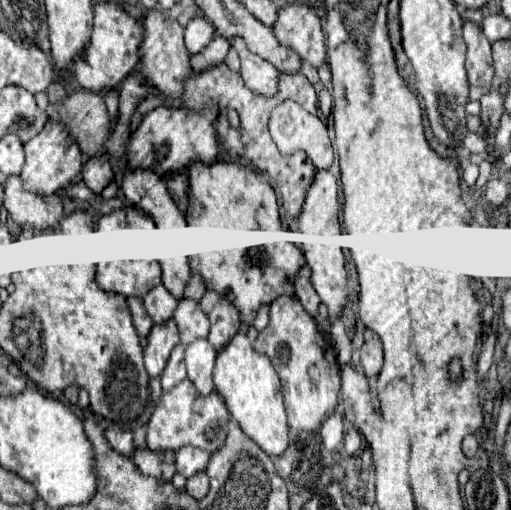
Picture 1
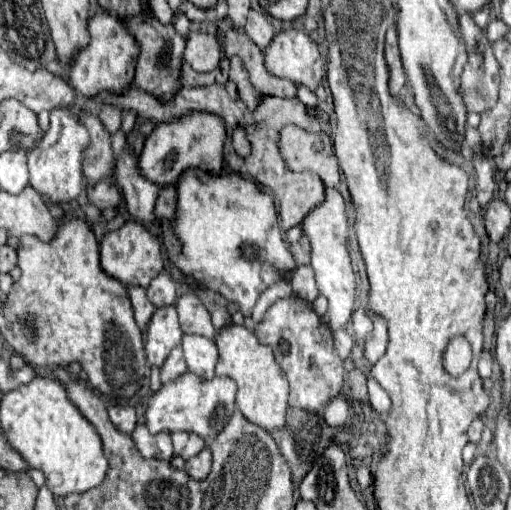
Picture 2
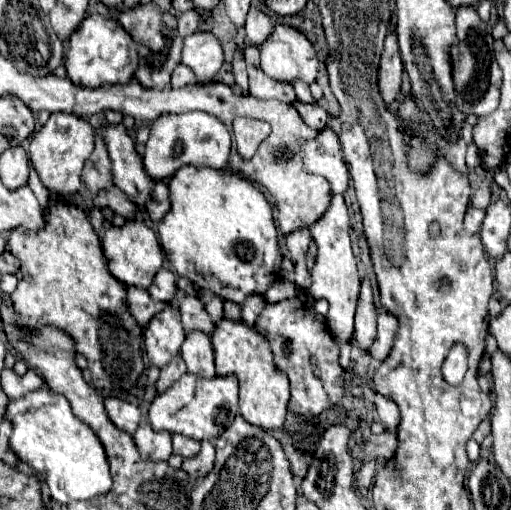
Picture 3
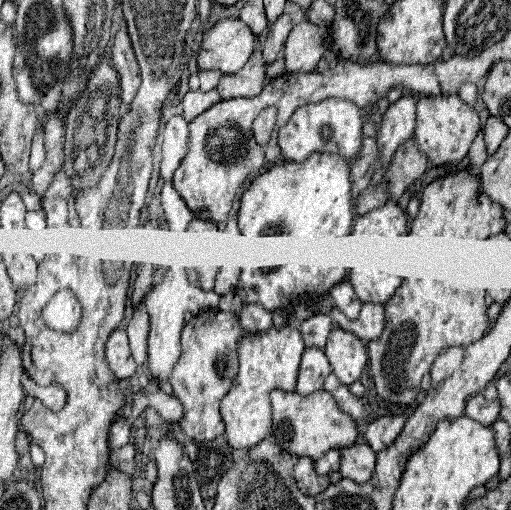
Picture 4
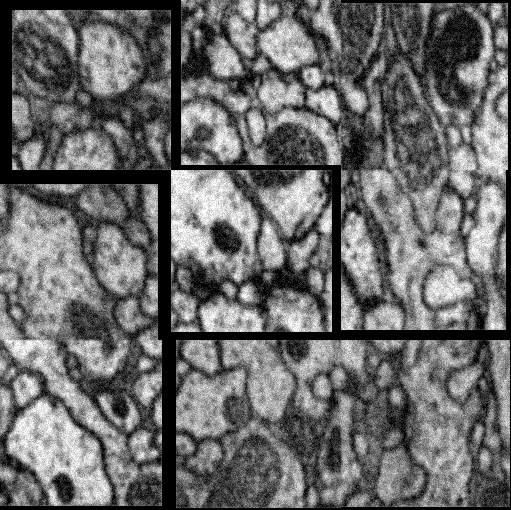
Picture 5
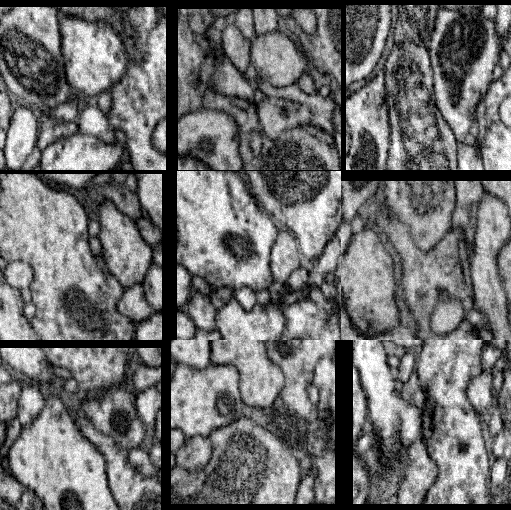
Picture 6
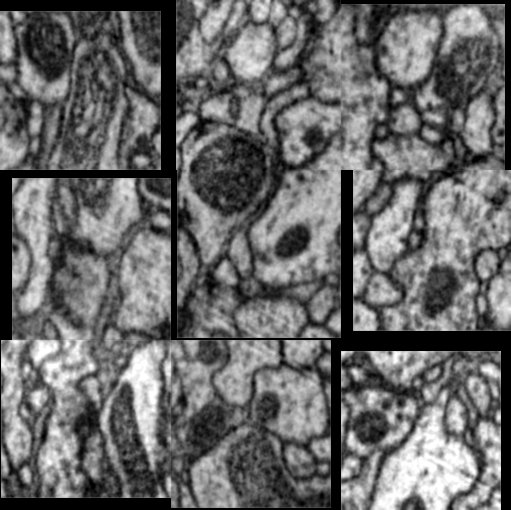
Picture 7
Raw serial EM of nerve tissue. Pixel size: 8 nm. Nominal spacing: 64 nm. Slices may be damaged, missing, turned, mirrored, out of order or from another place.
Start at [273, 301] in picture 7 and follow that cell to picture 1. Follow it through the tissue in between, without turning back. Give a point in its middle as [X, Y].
[250, 386]

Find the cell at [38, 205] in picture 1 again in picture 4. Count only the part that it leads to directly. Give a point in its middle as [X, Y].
[506, 180]

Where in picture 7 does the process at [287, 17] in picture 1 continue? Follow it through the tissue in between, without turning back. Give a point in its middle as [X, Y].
[249, 57]

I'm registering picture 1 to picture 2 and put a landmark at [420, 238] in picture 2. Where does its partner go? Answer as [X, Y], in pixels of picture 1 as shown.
[420, 221]

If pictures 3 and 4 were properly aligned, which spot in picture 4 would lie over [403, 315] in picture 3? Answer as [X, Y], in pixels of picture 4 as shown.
[107, 334]

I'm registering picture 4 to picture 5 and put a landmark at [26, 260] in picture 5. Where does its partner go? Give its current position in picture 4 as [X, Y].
[471, 225]

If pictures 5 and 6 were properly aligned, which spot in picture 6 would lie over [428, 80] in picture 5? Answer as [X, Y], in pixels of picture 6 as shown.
[436, 82]

